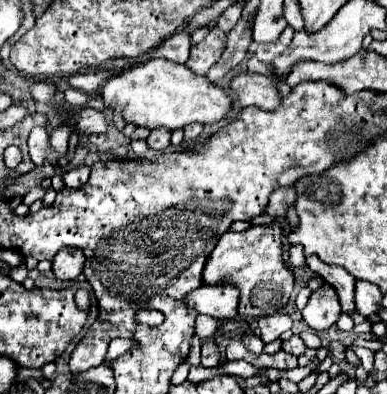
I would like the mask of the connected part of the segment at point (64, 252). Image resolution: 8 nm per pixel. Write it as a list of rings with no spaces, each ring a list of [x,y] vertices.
[[[61,249],[53,259],[53,273],[57,279],[75,279],[85,265],[85,255],[77,249]]]

